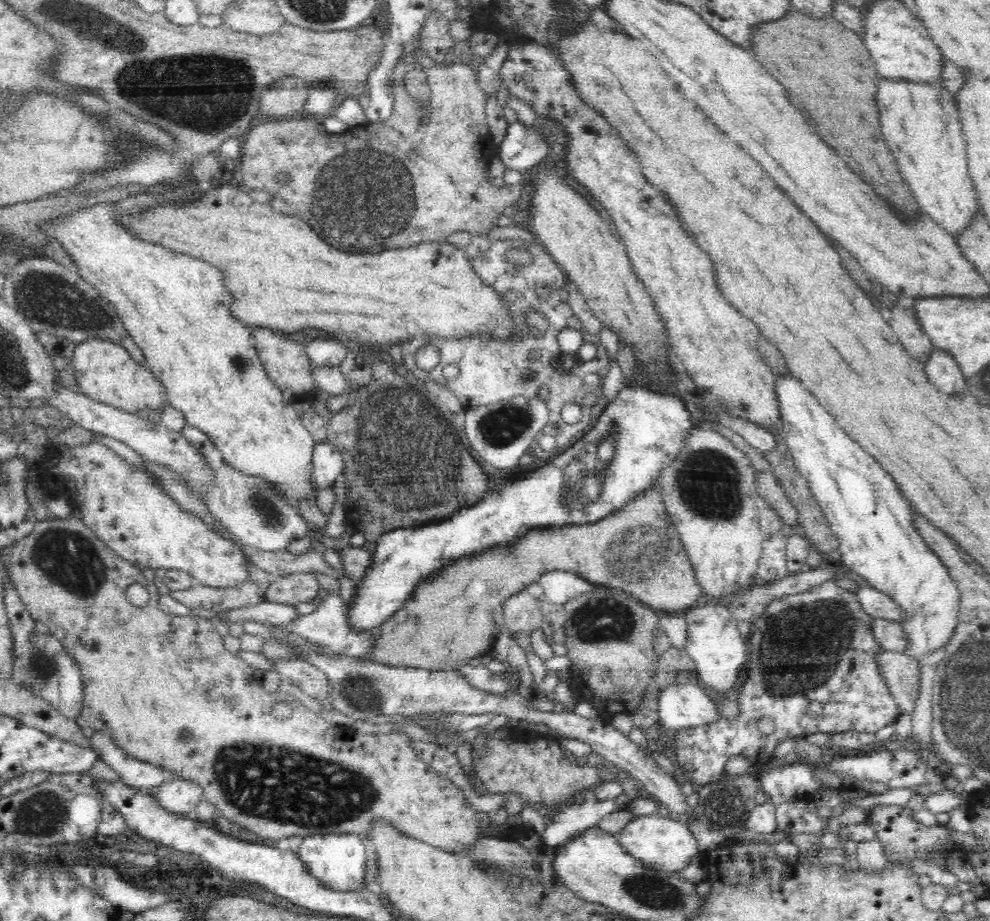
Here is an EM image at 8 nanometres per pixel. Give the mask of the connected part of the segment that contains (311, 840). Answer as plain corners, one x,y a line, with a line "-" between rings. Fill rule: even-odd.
332,832
330,834
303,837
296,856
322,885
337,891
357,891
364,886
366,868
366,846
364,837
354,833

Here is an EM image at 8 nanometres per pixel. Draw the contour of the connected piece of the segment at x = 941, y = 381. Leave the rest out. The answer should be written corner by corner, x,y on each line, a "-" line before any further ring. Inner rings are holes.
934,350
926,362
926,372
930,376
930,382
934,382
934,386
938,386
938,390
948,396
956,396
966,390
966,380
960,372
960,366
946,352

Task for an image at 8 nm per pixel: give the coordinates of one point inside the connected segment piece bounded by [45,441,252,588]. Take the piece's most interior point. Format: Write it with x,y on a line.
127,509

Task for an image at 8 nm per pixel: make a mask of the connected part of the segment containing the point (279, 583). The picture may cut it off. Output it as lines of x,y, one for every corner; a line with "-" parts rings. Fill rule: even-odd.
295,573
288,577
271,579
265,592
265,599
278,604
296,606
303,602
313,602
320,588
314,573

